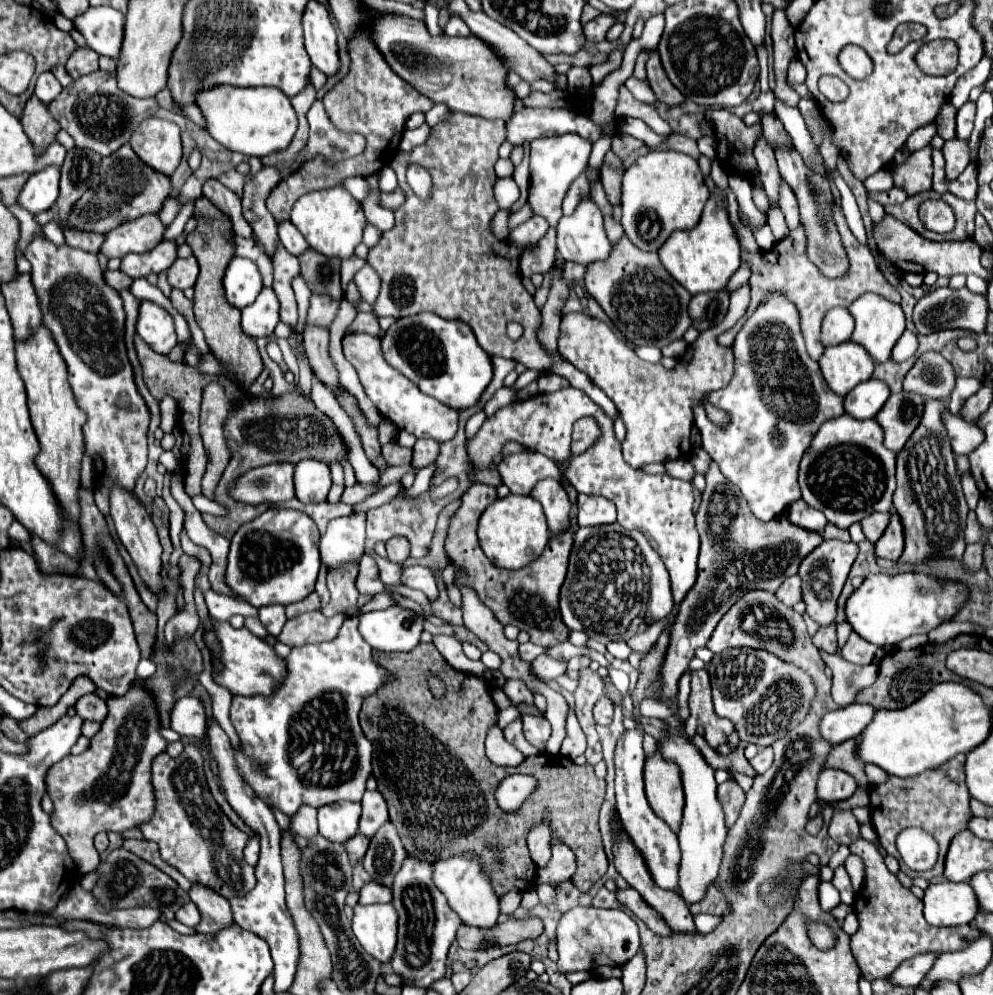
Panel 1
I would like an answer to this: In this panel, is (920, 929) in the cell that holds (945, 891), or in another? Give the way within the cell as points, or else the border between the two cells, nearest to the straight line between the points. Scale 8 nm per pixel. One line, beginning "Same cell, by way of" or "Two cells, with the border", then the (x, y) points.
Two cells, with the border (922, 900), (924, 918), (934, 926), (950, 927), (959, 926), (960, 924), (972, 923)

